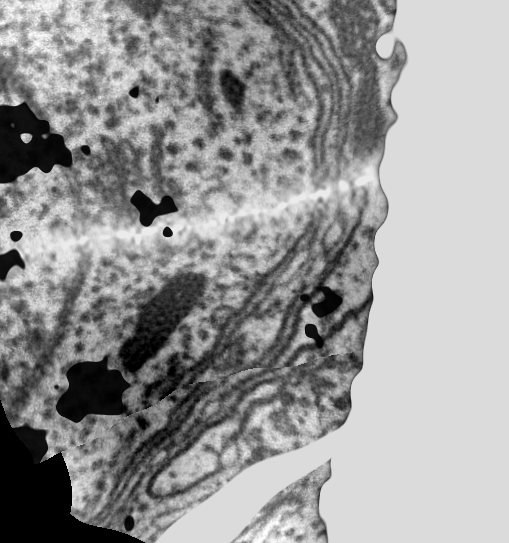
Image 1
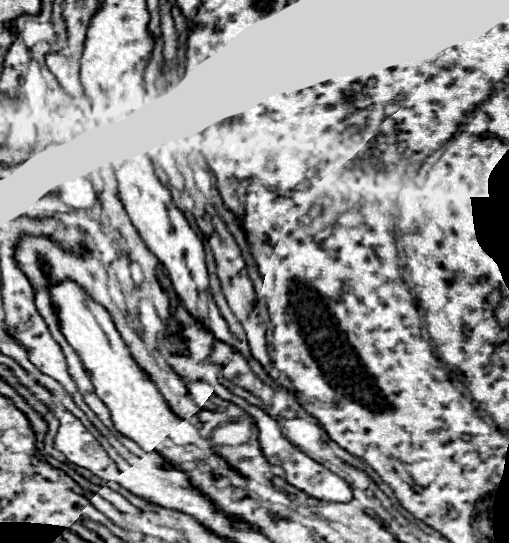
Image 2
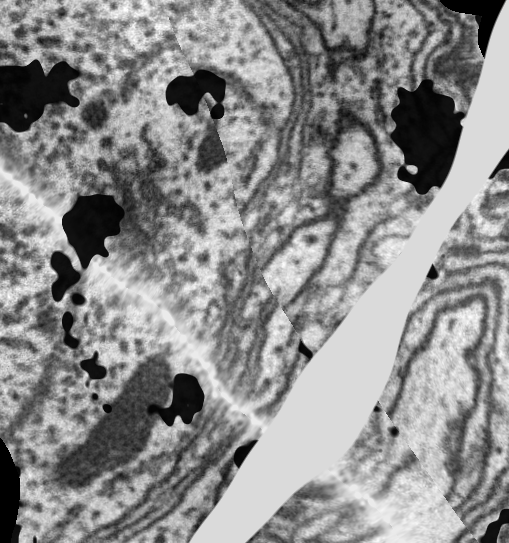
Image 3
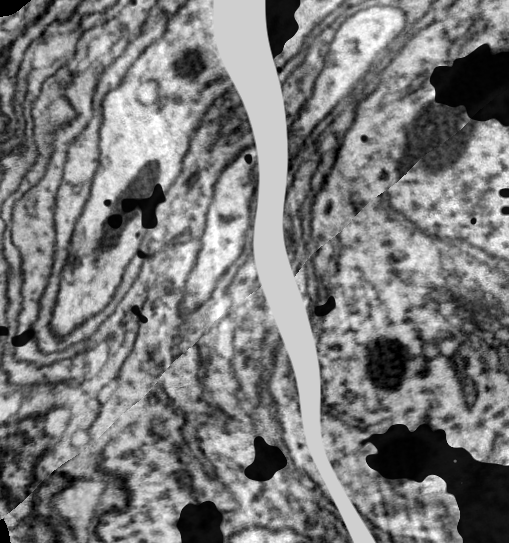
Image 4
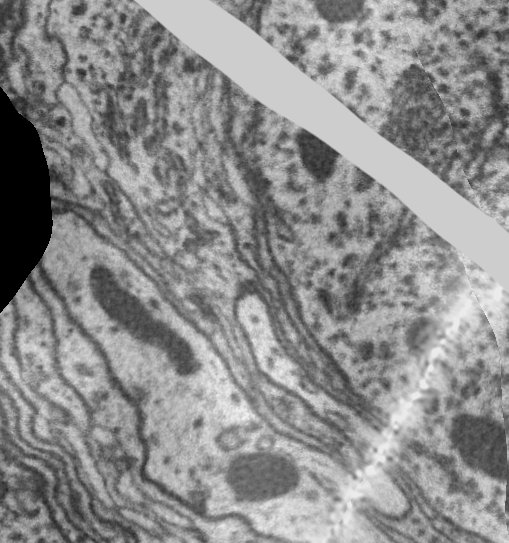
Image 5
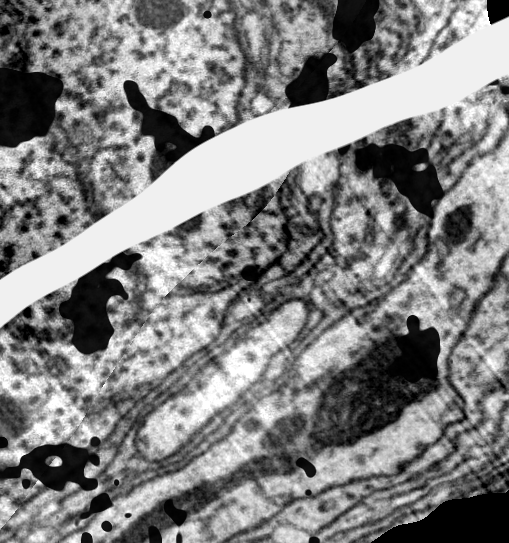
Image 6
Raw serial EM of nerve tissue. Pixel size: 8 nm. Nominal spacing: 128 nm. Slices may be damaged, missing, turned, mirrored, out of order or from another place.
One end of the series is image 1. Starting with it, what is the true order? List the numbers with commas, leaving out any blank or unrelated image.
1, 2, 3, 4, 5, 6

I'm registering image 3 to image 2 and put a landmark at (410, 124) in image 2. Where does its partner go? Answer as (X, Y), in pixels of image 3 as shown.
(80, 167)

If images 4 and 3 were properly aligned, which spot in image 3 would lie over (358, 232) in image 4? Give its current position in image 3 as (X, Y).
(208, 304)

